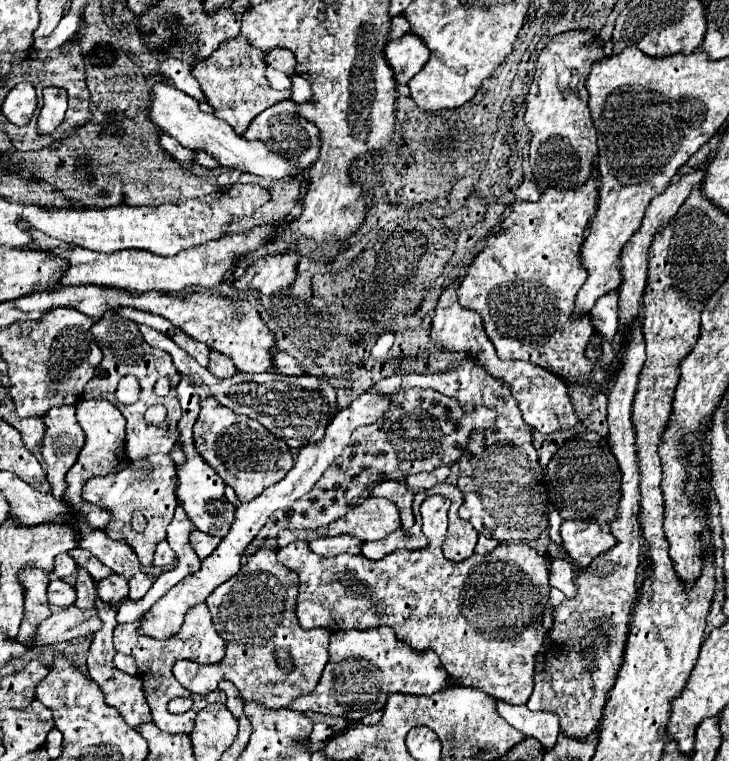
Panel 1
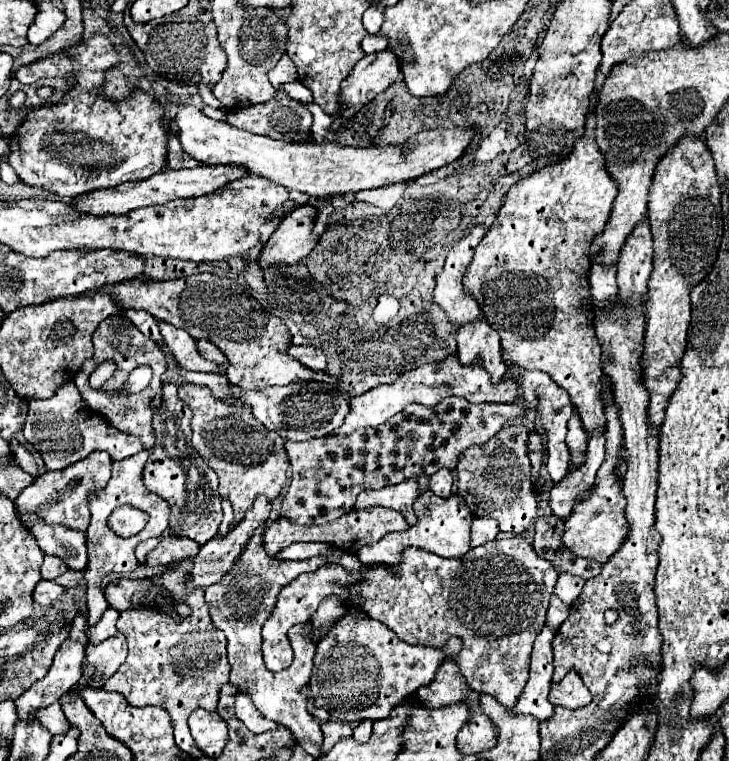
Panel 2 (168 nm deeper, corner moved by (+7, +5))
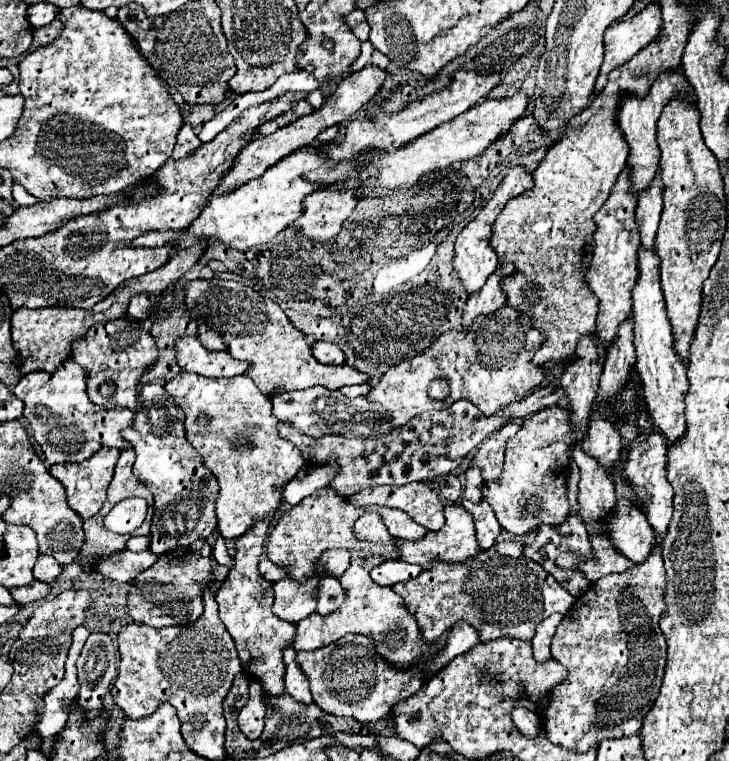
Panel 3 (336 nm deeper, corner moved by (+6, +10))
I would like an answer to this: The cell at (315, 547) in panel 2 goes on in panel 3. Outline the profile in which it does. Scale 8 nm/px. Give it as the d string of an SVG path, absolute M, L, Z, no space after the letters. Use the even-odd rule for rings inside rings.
M263 558L263 560L261 560L261 564L259 564L259 572L263 572L265 578L271 580L271 582L277 582L279 578L285 578L285 576L287 576L287 568L285 568L285 566L277 566L277 564L273 564L269 558Z

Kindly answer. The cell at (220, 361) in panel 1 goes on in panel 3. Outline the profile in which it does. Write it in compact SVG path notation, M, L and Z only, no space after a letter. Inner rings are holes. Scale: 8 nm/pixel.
M205 324L199 326L197 338L199 338L199 342L203 344L203 348L207 348L207 350L213 350L213 352L223 352L223 350L227 350L227 346L225 346L225 342L221 340L221 336L219 336L217 332L213 332L211 328L207 328Z

